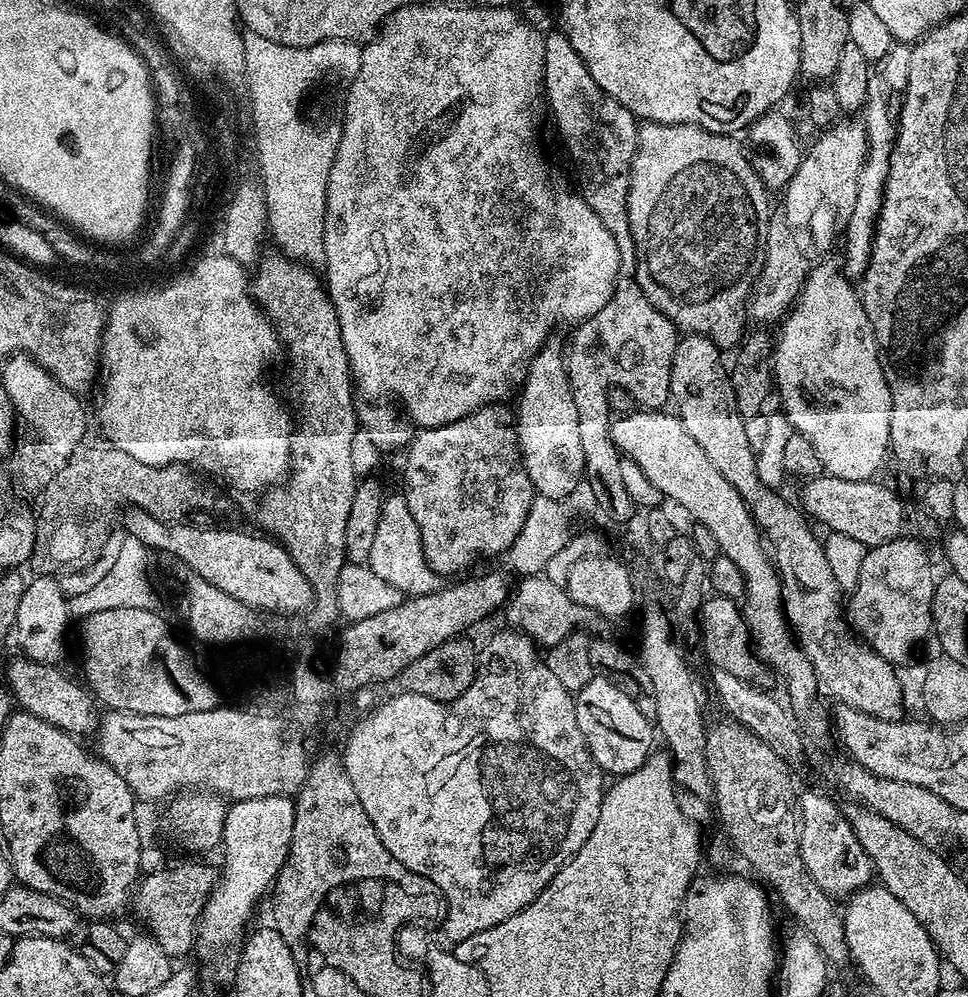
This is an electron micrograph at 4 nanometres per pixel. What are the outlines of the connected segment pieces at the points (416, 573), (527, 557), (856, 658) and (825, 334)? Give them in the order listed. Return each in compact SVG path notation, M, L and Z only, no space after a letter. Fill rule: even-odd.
M390 494L385 497L377 533L374 536L373 549L370 550L367 564L378 575L378 578L394 584L396 589L400 589L408 596L421 596L426 592L434 592L439 587L440 578L425 560L417 523L414 522L403 495Z
M585 480L575 487L575 490L568 495L567 500L535 495L531 502L530 512L526 516L526 522L523 523L523 529L506 553L506 559L508 559L511 568L523 577L543 573L549 560L557 552L560 552L572 537L572 518L590 511L594 512L597 509L596 504L594 490Z
M684 334L677 339L674 362L668 370L668 385L672 391L670 400L673 405L676 403L675 415L680 417L682 426L690 430L694 442L702 446L706 458L714 462L718 474L722 474L722 478L726 478L726 482L730 482L730 486L738 490L738 494L752 511L756 527L766 537L770 545L771 559L780 574L780 590L784 594L784 615L788 617L789 625L806 658L810 658L810 666L814 666L816 679L822 685L823 691L825 688L833 696L833 701L850 706L854 710L862 710L862 714L870 714L883 720L899 720L903 713L900 711L904 708L904 692L900 689L899 678L896 677L897 669L853 632L846 615L845 601L840 601L841 588L830 568L821 537L818 538L812 533L813 525L809 517L793 501L792 505L790 501L783 500L777 489L767 488L762 478L758 478L757 449L752 448L746 438L746 418L738 410L730 368L726 360L724 364L724 356L722 349L705 336Z
M821 262L813 268L808 279L804 282L796 303L792 305L790 311L783 317L779 325L780 337L777 335L772 349L772 374L774 377L774 388L780 391L779 407L788 415L788 421L792 423L793 429L804 436L810 437L814 442L814 450L818 450L818 458L822 458L824 472L830 476L846 478L847 480L870 480L877 474L876 471L884 464L884 456L890 452L890 414L892 413L892 399L886 378L882 374L882 362L878 358L878 346L874 338L874 330L870 318L866 314L864 304L860 300L860 293L857 285L839 267L836 268L829 262Z

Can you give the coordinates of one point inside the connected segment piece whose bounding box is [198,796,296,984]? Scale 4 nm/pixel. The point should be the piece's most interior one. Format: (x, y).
(257, 832)

